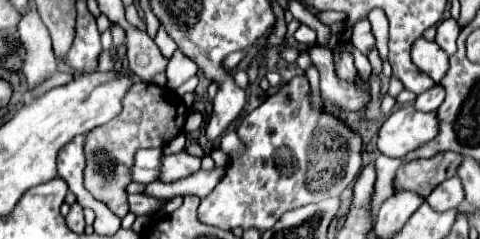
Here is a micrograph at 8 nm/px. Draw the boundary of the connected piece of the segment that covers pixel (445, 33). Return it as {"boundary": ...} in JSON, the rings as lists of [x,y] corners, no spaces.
{"boundary":[[[453,17],[445,19],[439,23],[437,27],[437,37],[435,37],[435,43],[447,53],[447,55],[453,55],[457,51],[457,41],[458,35],[461,31],[461,27],[458,25],[457,21]]]}

